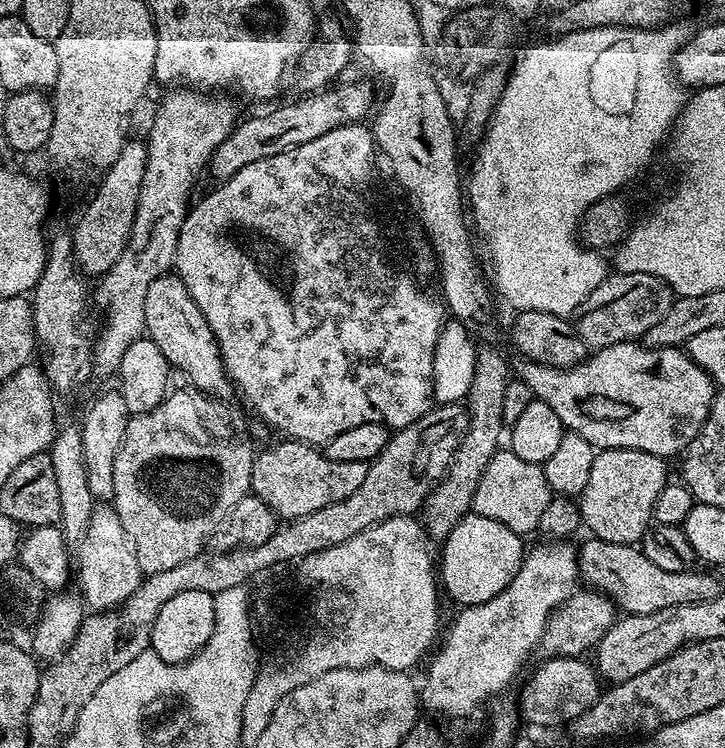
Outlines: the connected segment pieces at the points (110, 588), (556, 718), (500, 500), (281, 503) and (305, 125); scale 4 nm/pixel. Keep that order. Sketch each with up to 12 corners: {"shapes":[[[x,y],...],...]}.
{"shapes":[[[93,507],[78,560],[83,603],[111,613],[142,573],[115,508]],[[545,659],[520,688],[536,728],[571,725],[602,691],[587,659]],[[497,450],[471,511],[535,533],[553,495],[541,465]],[[281,439],[252,462],[251,495],[281,521],[350,498],[362,462]],[[360,80],[241,119],[214,150],[223,182],[250,162],[367,121]]]}

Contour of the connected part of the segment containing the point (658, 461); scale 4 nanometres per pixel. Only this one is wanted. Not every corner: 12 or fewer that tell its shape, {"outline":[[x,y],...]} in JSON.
{"outline":[[597,451],[580,519],[635,545],[669,483],[665,457]]}

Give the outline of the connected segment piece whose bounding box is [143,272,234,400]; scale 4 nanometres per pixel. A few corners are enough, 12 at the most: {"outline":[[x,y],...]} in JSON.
{"outline":[[167,272],[146,290],[147,337],[204,395],[234,386],[201,308]]}

